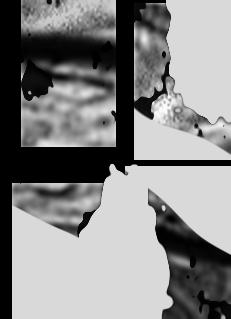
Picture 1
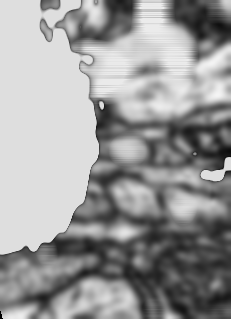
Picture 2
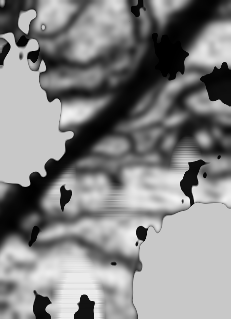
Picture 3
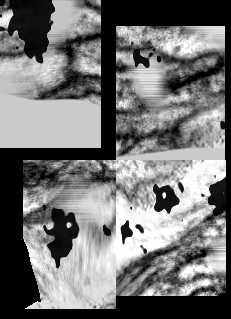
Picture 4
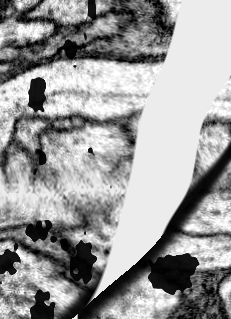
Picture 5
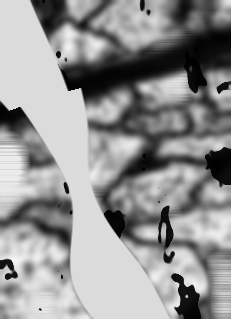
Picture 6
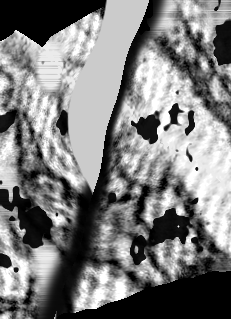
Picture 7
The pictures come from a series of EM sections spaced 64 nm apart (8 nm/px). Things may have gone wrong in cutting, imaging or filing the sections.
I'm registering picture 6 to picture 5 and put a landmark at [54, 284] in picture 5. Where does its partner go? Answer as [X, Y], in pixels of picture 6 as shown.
[49, 280]

